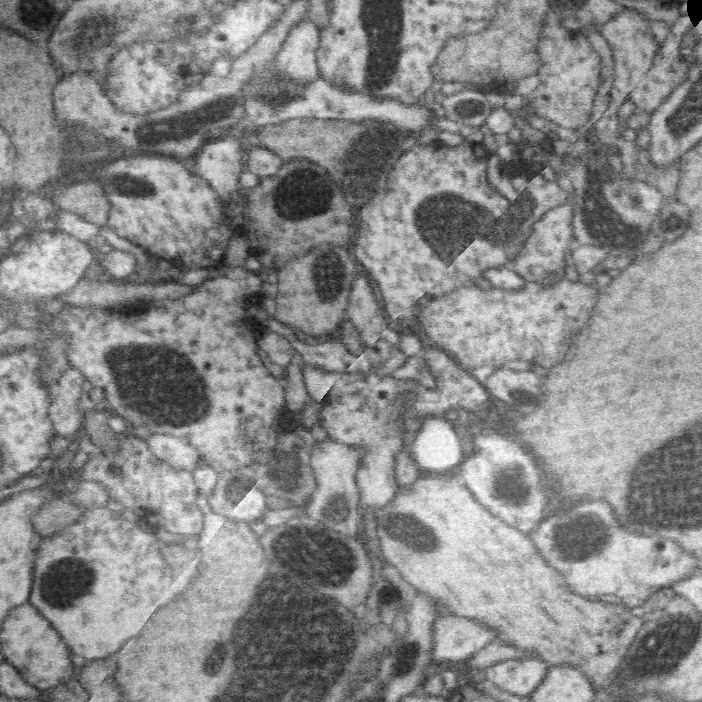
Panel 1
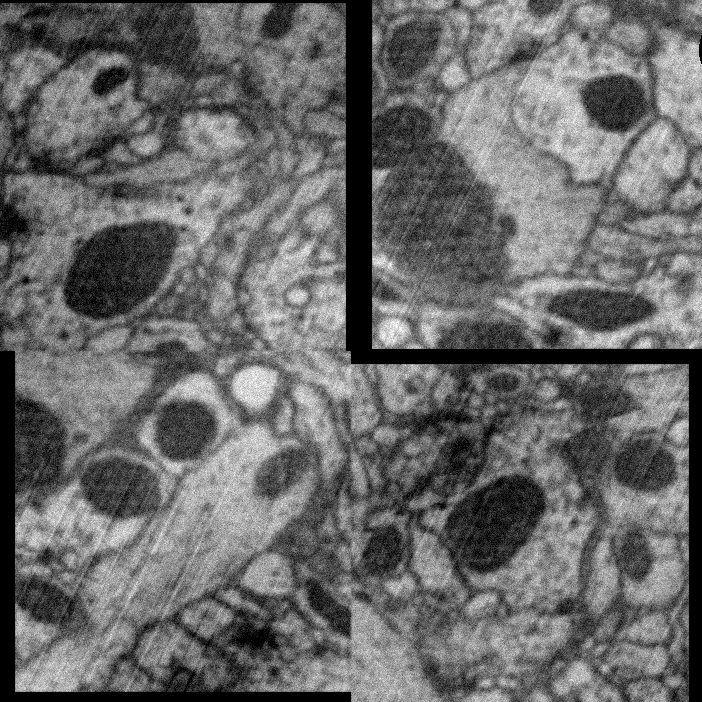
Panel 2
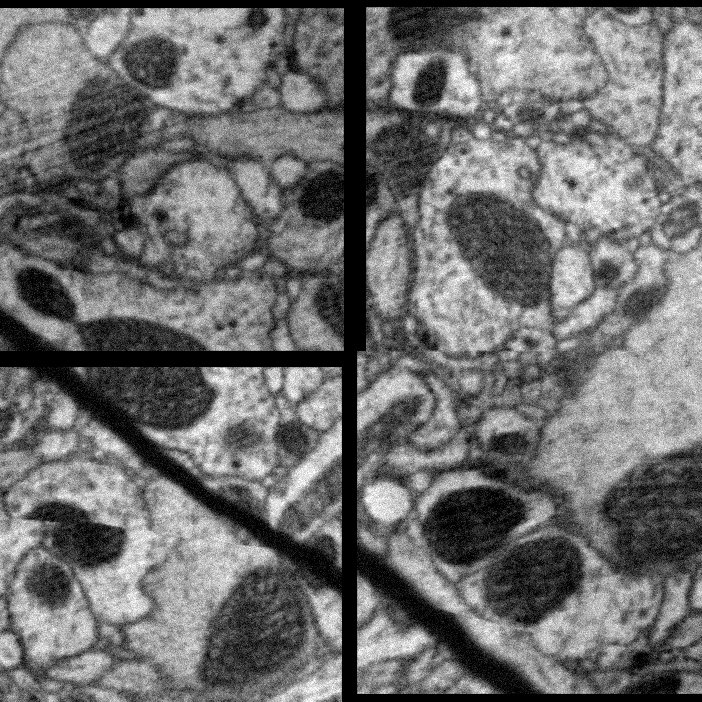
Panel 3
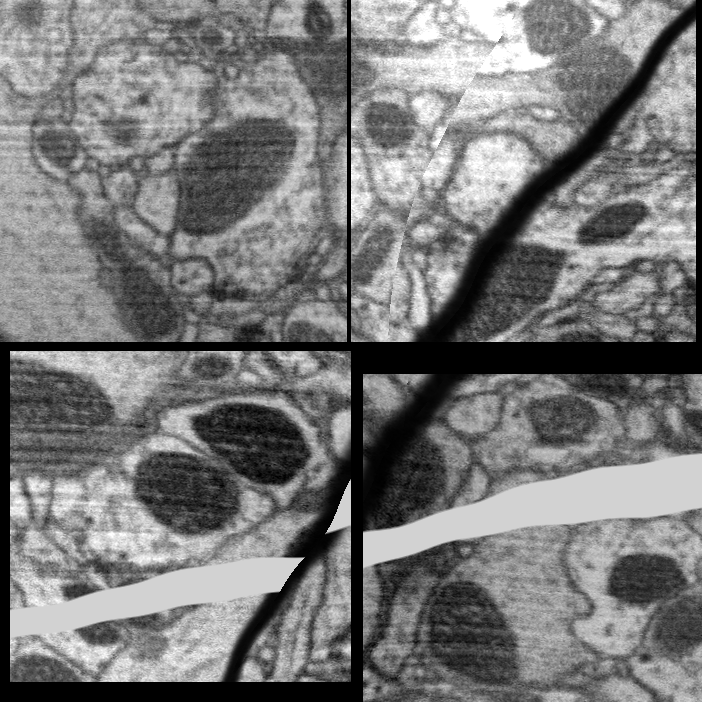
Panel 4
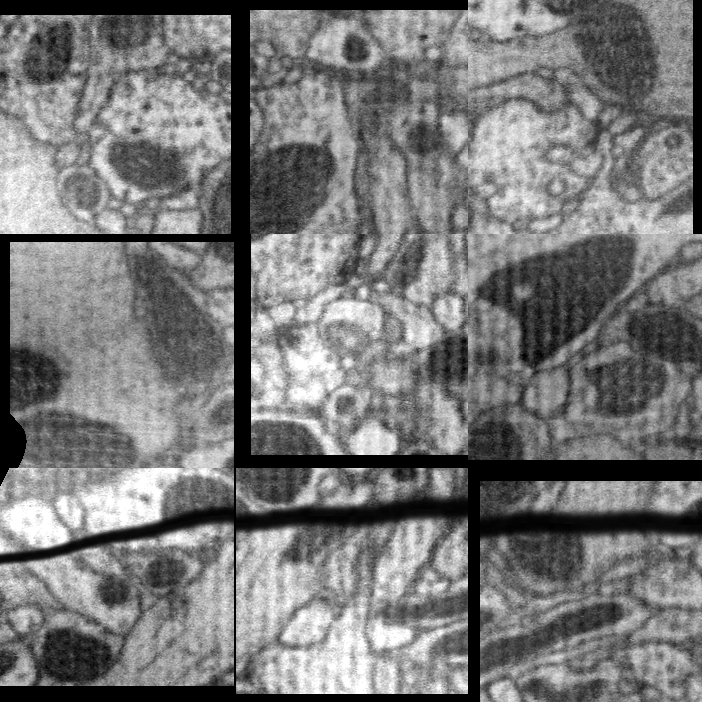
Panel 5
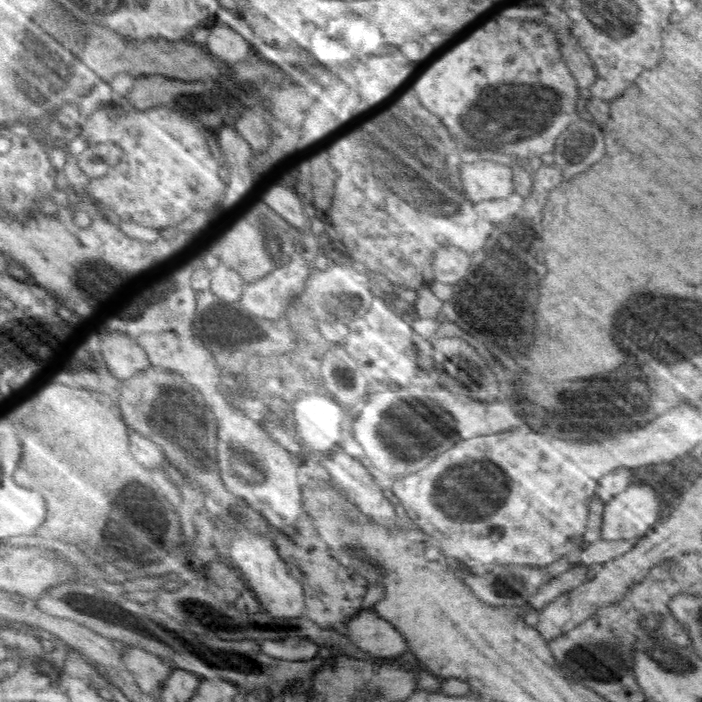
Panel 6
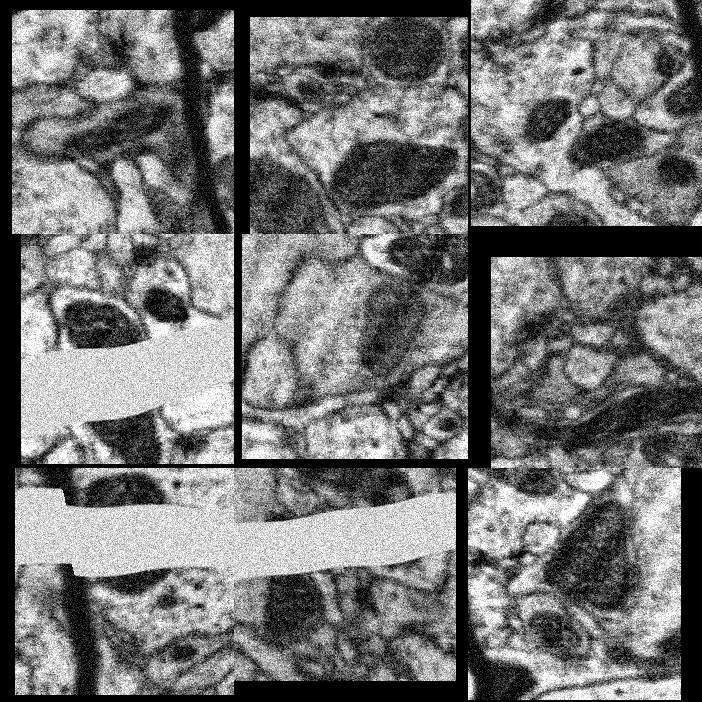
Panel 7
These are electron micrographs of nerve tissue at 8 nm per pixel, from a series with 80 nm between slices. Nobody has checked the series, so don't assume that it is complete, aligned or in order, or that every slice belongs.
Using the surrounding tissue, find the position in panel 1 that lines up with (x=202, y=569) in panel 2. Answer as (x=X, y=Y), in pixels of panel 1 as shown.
(x=511, y=624)

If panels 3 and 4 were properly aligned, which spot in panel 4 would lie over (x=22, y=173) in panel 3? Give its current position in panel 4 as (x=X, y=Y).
(x=639, y=113)

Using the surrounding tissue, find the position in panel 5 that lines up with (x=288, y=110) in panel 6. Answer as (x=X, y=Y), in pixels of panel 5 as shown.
(x=412, y=122)

